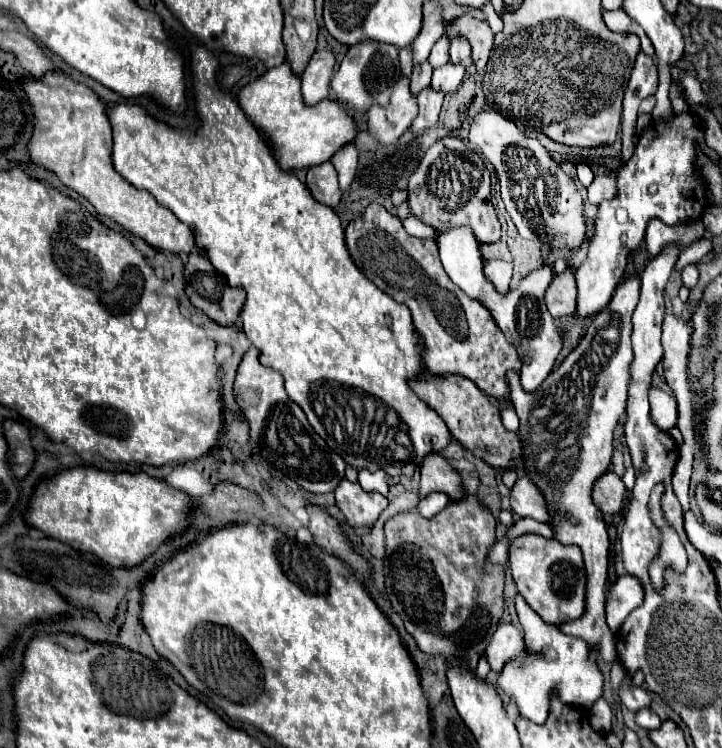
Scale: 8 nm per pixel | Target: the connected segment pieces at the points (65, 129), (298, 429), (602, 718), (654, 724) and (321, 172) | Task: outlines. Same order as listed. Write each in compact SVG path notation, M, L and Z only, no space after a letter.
M46 72L38 78L38 84L22 80L20 86L34 116L34 130L26 148L36 166L54 172L64 186L84 196L100 216L112 218L150 246L172 254L190 254L196 250L192 232L184 222L180 222L168 208L160 206L150 192L134 188L114 170L110 158L112 128L106 118L106 104L102 104L88 86L72 82L56 72Z
M252 346L238 366L238 374L234 380L234 396L246 404L244 414L250 426L248 448L252 454L270 462L276 470L292 478L300 488L308 492L326 494L338 486L338 482L344 478L346 462L336 452L332 452L328 444L314 432L300 406L296 406L288 398L280 374L262 366L258 362L258 350Z
M596 700L590 708L590 724L599 732L610 732L610 720L612 720L612 706L606 700Z
M640 710L640 712L636 712L636 722L642 728L646 728L646 730L658 730L660 724L662 724L660 718L652 710Z
M324 162L324 164L308 168L306 184L318 202L328 204L330 208L338 206L342 194L338 188L338 178L336 178L336 170L332 162Z

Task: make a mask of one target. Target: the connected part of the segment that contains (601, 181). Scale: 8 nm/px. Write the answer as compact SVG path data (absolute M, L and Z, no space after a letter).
M616 172L608 176L596 176L594 182L588 186L588 202L590 204L600 204L606 198L612 198L616 194Z

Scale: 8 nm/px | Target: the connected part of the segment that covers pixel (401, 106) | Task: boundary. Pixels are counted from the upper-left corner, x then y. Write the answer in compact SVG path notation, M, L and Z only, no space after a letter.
M400 78L392 88L390 106L368 110L368 132L380 146L390 146L412 126L416 114L416 98L410 94L408 78Z

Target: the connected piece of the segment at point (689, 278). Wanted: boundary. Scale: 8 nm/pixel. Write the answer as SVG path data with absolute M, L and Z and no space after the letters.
M696 264L684 266L684 270L682 270L682 282L684 282L686 288L694 288L696 286L696 282L698 282L698 268L696 268Z

